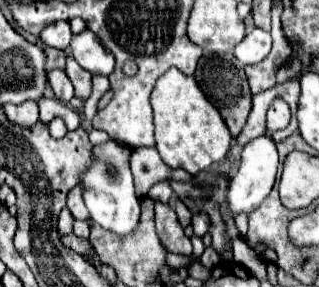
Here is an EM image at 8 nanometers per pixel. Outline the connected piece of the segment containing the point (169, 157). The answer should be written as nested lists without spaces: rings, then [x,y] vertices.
[[[168,69],[156,81],[150,103],[154,109],[156,149],[168,167],[182,167],[190,175],[196,175],[208,167],[216,167],[228,157],[232,141],[230,131],[224,119],[218,115],[218,109],[206,99],[194,77],[182,75],[178,69]]]

